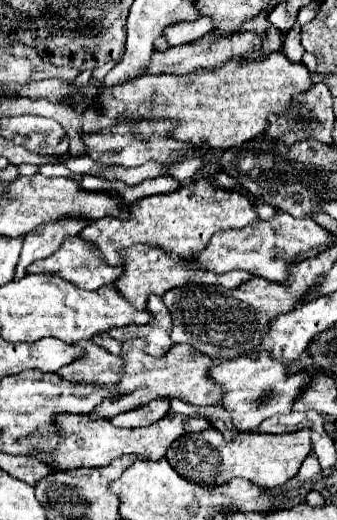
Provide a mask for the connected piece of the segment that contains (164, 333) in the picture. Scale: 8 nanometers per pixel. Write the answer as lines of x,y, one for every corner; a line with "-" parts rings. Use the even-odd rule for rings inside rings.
150,295
146,309
152,315
152,319
146,325
118,327
118,329
108,331
108,335
112,339
118,339
118,341
140,337
140,339
146,341
144,351
148,355
162,357
172,347
172,339
170,339
170,311
166,311
166,305
162,303
162,299
160,297
154,297
154,295

